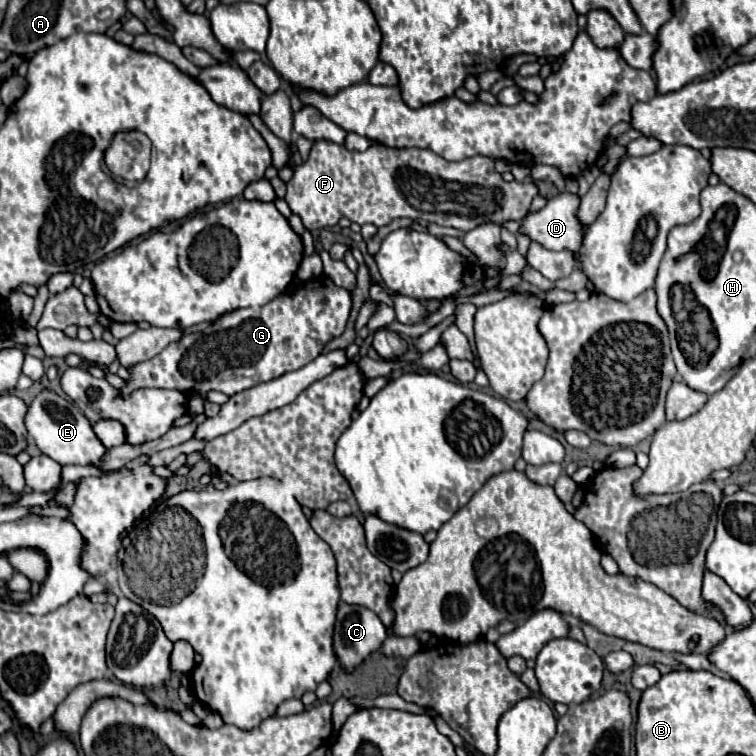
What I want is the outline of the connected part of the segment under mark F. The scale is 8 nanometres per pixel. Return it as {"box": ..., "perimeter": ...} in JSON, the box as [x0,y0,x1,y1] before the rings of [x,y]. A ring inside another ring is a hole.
{"box":[287,141,537,231],"perimeter":[[[313,141],[309,159],[303,165],[291,165],[293,177],[287,183],[287,203],[293,213],[303,219],[303,225],[309,231],[325,229],[337,225],[341,217],[355,221],[359,225],[371,223],[375,227],[389,225],[397,217],[421,219],[425,223],[435,223],[443,227],[455,227],[459,231],[471,231],[481,223],[493,221],[503,223],[505,219],[521,221],[537,195],[533,181],[503,181],[495,171],[493,161],[483,155],[475,155],[463,161],[447,161],[431,149],[391,149],[383,143],[373,143],[365,151],[349,151],[343,145],[331,141]]]}

